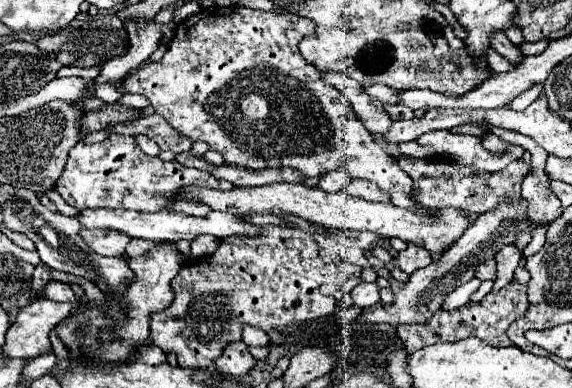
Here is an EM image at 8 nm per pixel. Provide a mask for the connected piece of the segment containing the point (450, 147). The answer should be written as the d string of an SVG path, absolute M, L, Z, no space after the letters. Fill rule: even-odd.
M446 130L422 134L418 138L418 144L432 146L436 154L448 154L448 158L452 158L454 162L472 164L478 170L500 170L502 166L522 158L524 154L522 146L508 146L504 152L490 152L476 136L460 136ZM496 154L504 154L504 160Z

